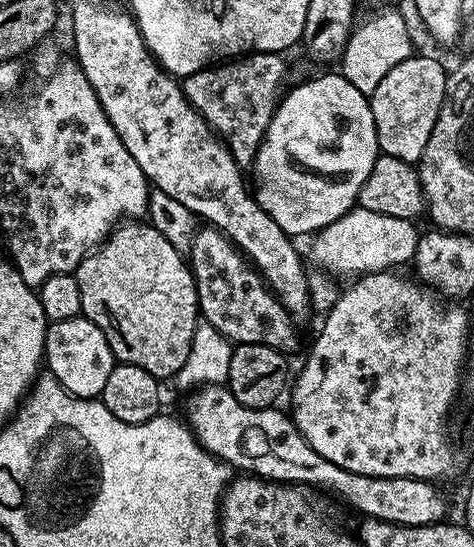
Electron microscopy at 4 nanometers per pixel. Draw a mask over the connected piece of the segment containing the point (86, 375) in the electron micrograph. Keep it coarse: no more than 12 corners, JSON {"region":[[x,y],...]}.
{"region":[[84,316],[45,329],[48,375],[72,396],[100,397],[115,363]]}

